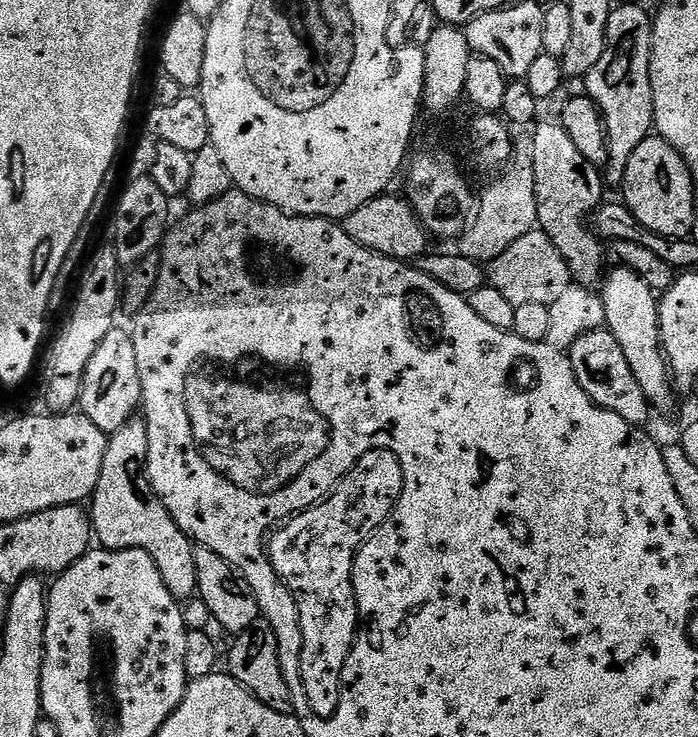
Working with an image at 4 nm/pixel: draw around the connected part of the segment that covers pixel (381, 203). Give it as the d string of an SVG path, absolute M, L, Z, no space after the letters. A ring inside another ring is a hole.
M385 194L366 202L366 206L358 206L354 214L344 217L342 227L358 246L366 246L366 250L388 256L392 260L405 262L419 261L429 251L430 233L418 214L412 209L403 195Z

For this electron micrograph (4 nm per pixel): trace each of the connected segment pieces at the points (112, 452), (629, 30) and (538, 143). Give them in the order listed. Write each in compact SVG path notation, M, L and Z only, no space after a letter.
M133 418L122 426L122 430L108 437L106 458L102 458L102 474L90 497L92 530L101 549L121 552L124 548L140 548L150 554L172 597L183 602L197 595L196 548L154 494L144 473L147 466L146 426L143 419Z
M617 3L606 26L606 50L602 59L583 77L588 87L585 88L586 95L595 102L604 119L608 143L606 180L609 185L623 185L630 154L634 154L634 150L638 150L644 139L654 132L654 90L650 86L653 19L653 13L648 13L640 4Z
M545 123L535 125L537 128L532 136L530 150L534 194L537 196L536 223L539 231L544 232L554 242L562 258L566 258L573 281L585 286L596 286L606 275L605 245L589 224L592 213L605 199L606 180L601 169L590 163L582 155L582 150L578 150L578 146L574 146L574 141L564 129L563 123Z

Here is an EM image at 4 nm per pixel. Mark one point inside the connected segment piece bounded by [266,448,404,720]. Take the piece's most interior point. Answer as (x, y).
(313, 552)

